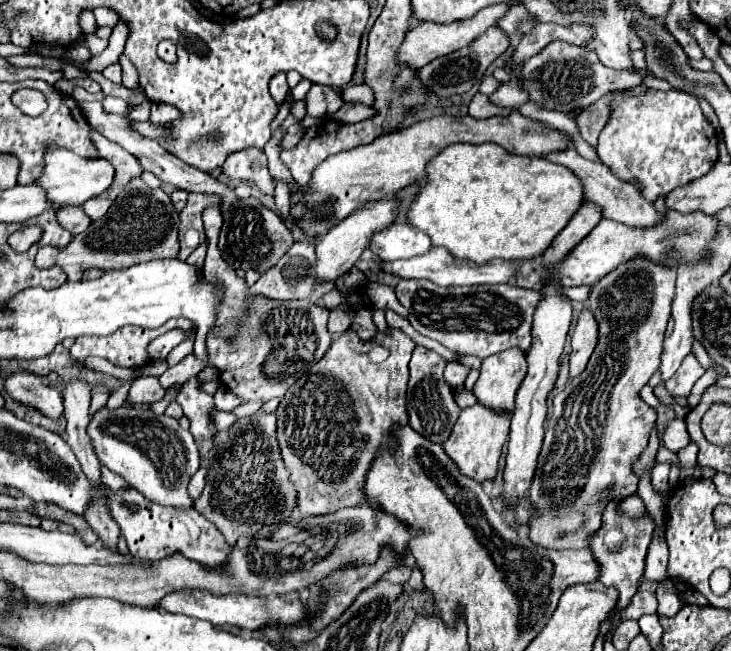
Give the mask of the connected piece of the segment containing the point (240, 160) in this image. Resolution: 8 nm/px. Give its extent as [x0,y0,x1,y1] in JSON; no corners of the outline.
[220,148,274,196]

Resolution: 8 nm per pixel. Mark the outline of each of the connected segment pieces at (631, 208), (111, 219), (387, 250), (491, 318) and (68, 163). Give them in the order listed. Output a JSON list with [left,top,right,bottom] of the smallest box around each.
[[546,148,662,224],[36,178,180,282],[370,222,430,260],[394,280,540,358],[36,148,114,206]]

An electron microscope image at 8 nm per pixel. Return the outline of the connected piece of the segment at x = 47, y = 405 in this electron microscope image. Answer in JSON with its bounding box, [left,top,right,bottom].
[6,372,62,418]

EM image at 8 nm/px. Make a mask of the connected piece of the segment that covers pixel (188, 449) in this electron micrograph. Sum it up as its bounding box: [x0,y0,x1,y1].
[88,406,200,508]

